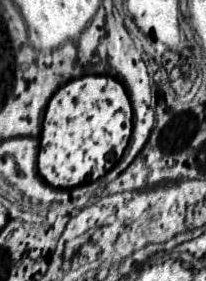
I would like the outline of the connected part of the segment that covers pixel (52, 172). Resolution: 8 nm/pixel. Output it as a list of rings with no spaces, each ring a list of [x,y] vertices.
[[[84,75],[72,79],[62,85],[46,105],[38,151],[38,173],[46,183],[60,189],[92,183],[118,163],[128,147],[130,135],[132,105],[120,81],[108,75]]]

